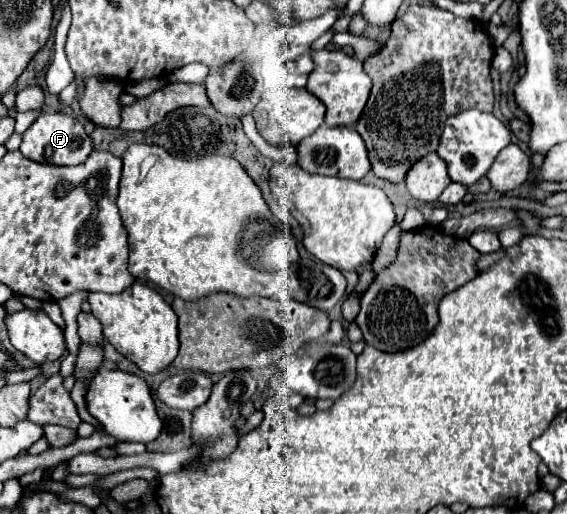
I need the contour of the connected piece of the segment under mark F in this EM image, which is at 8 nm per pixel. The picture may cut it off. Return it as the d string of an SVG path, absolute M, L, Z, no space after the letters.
M51 113L51 115L39 115L33 121L33 125L23 133L23 143L19 151L37 163L79 165L89 157L89 153L93 151L93 145L83 125L75 117L65 115L65 113Z

